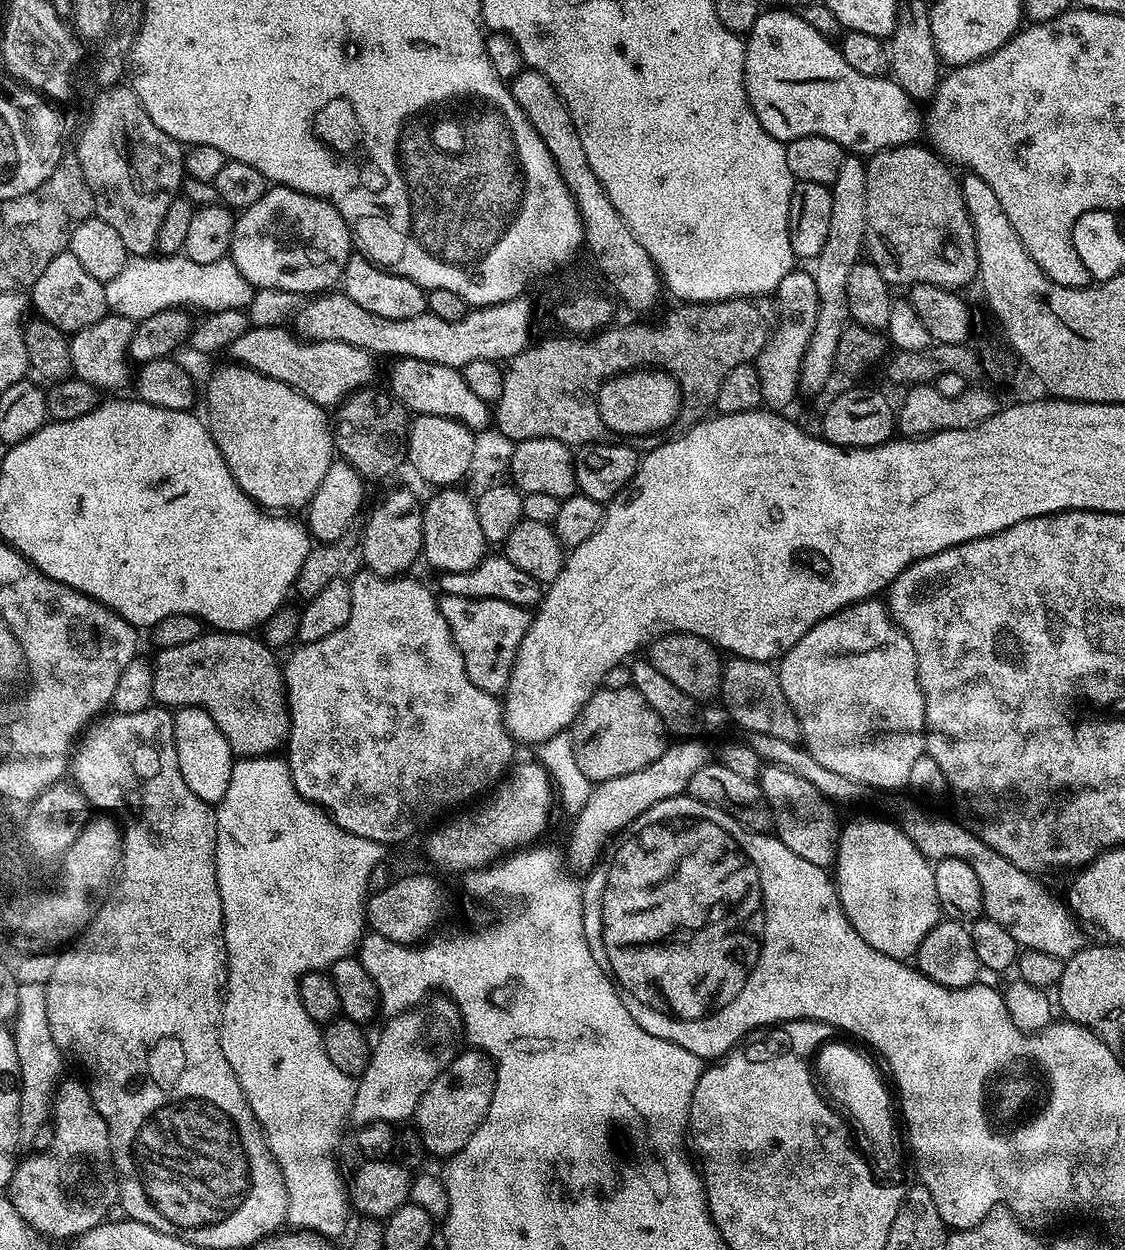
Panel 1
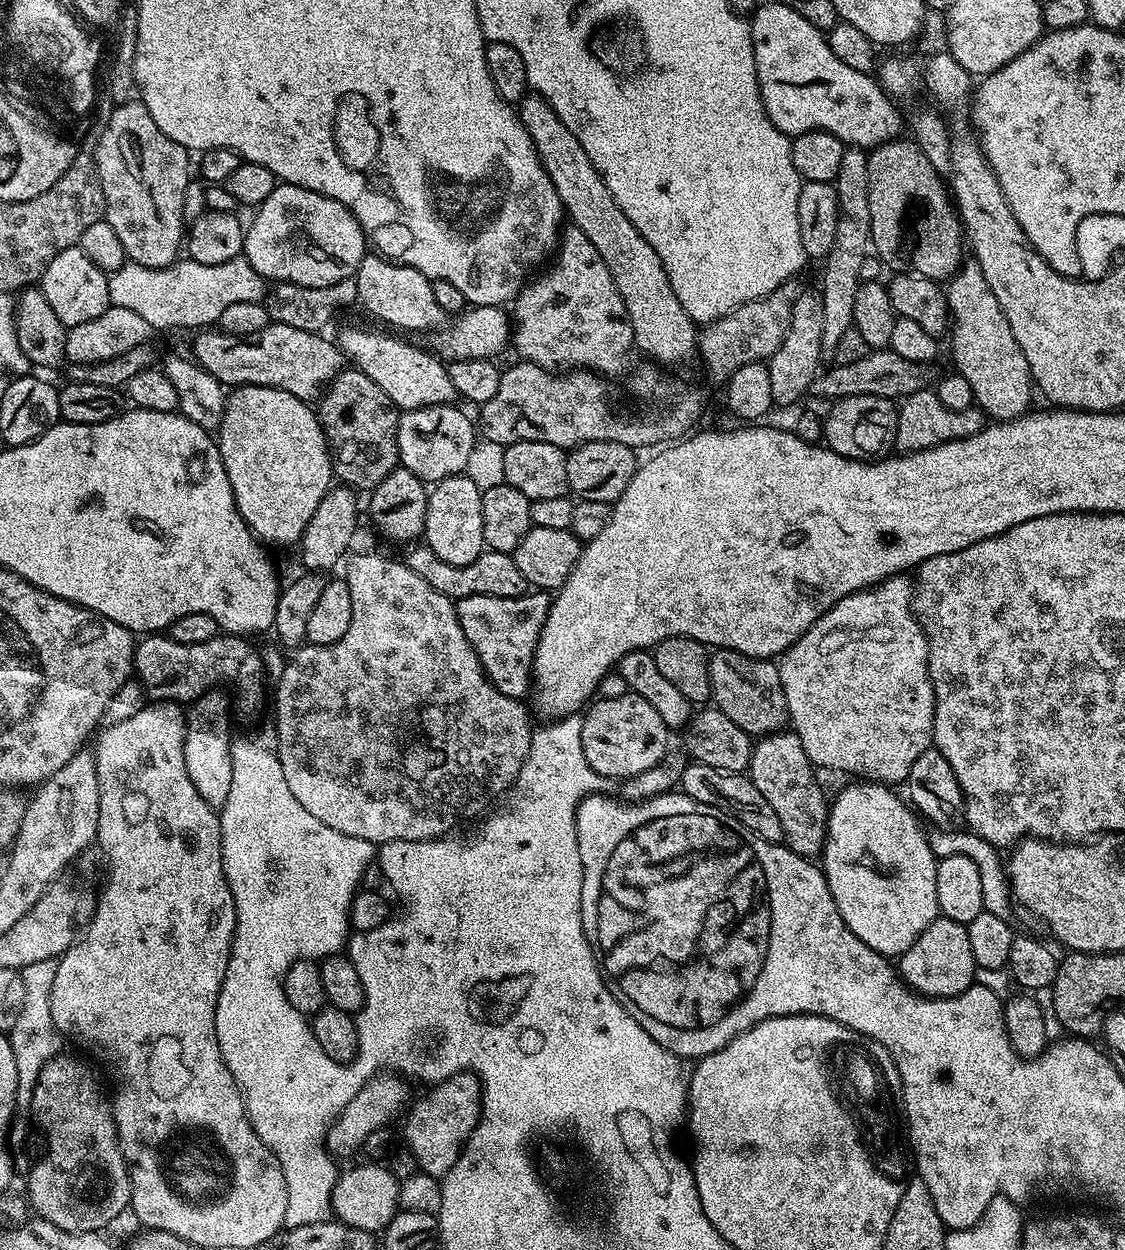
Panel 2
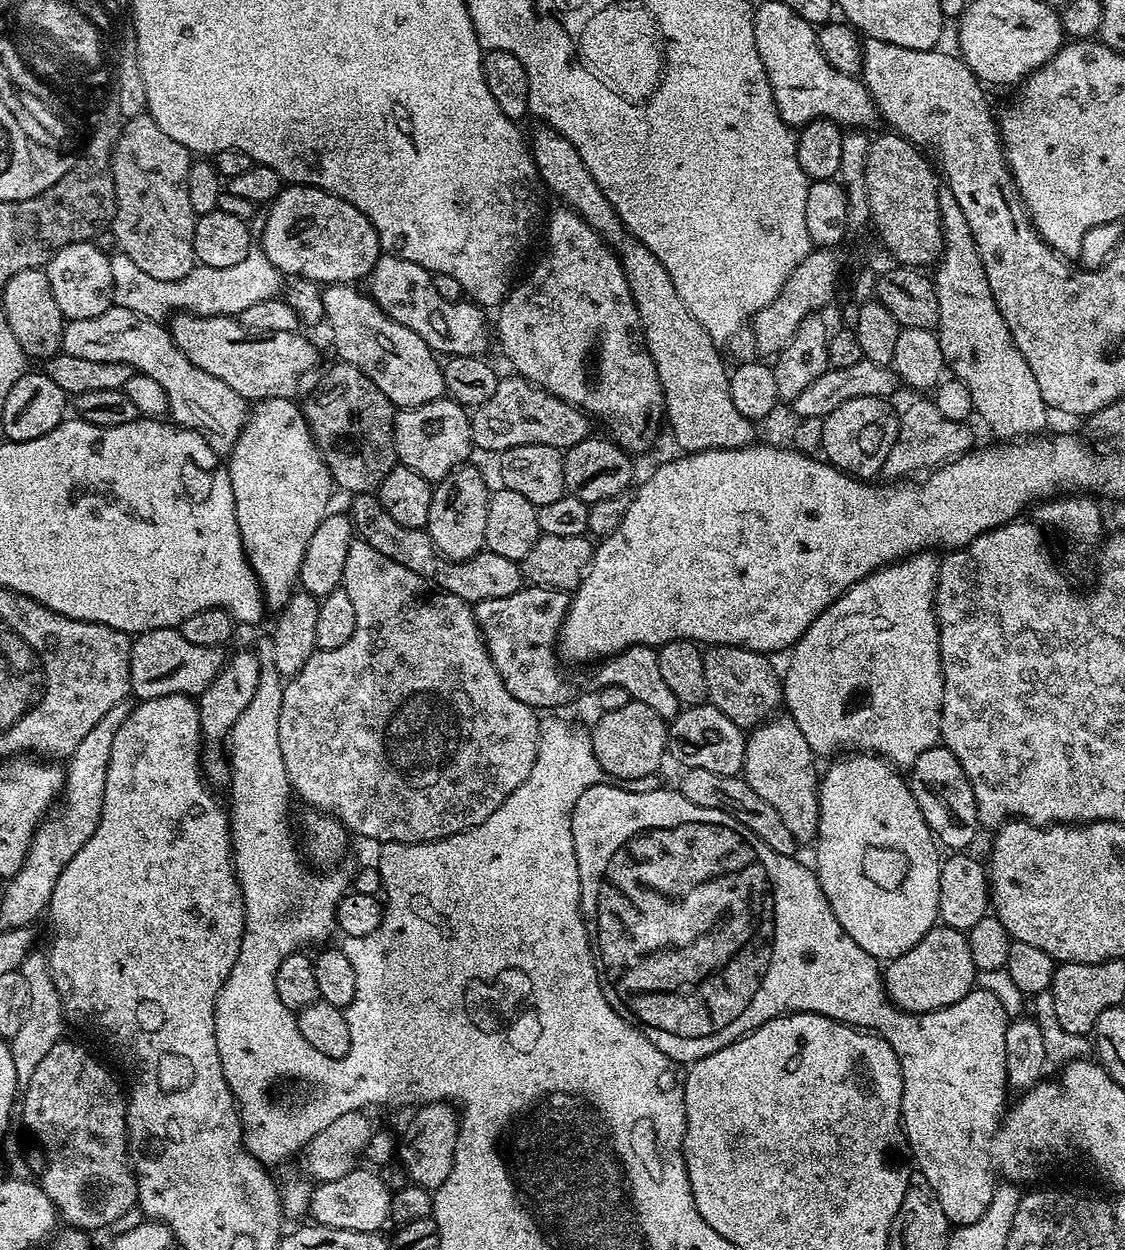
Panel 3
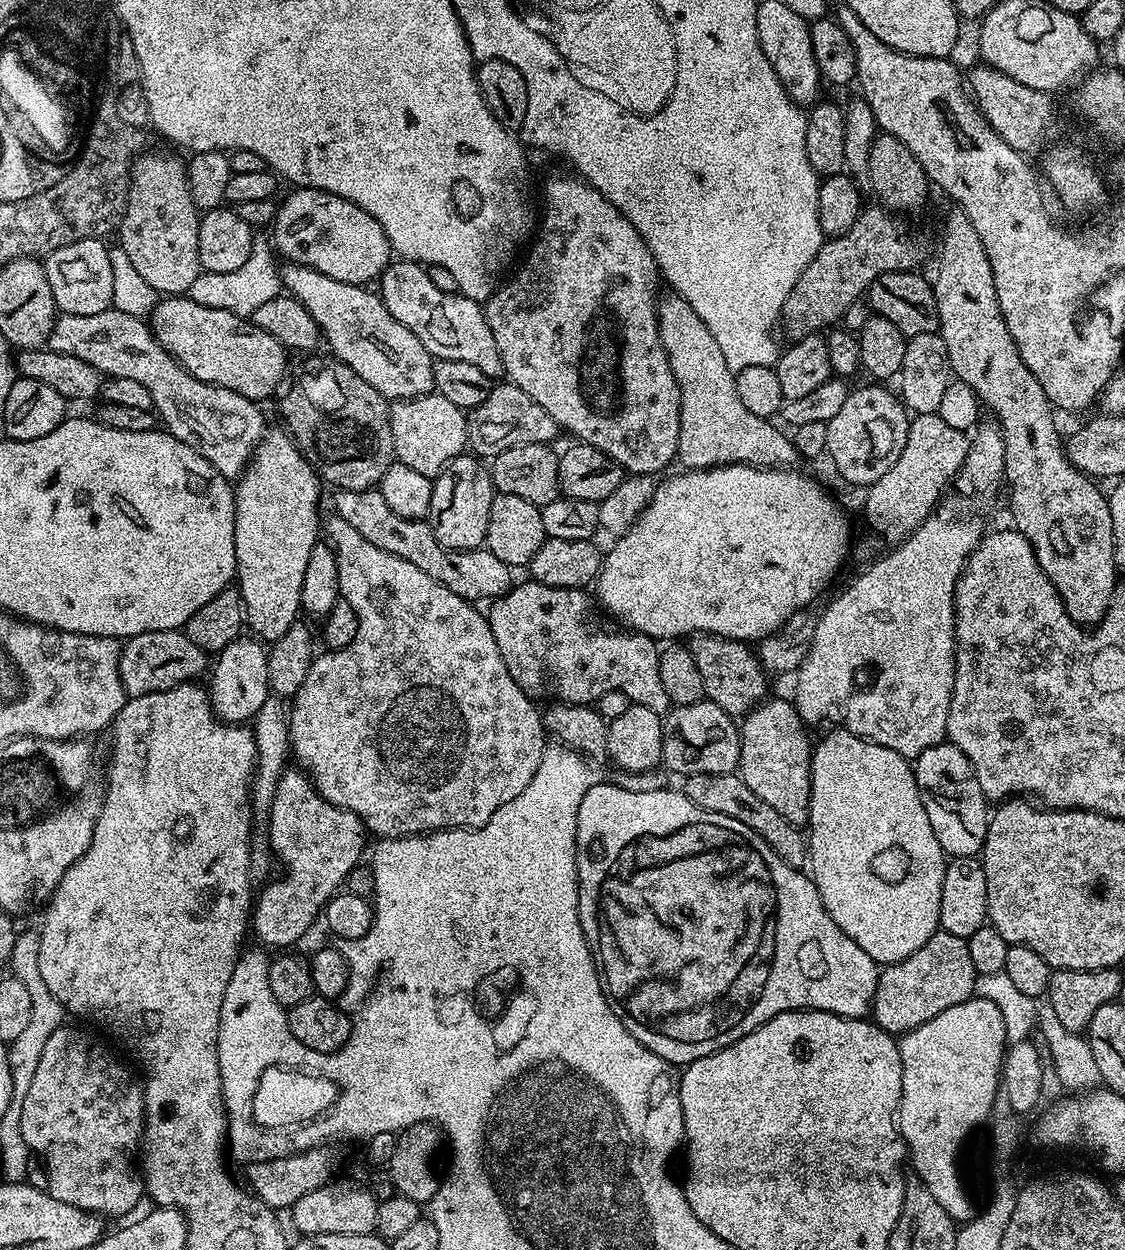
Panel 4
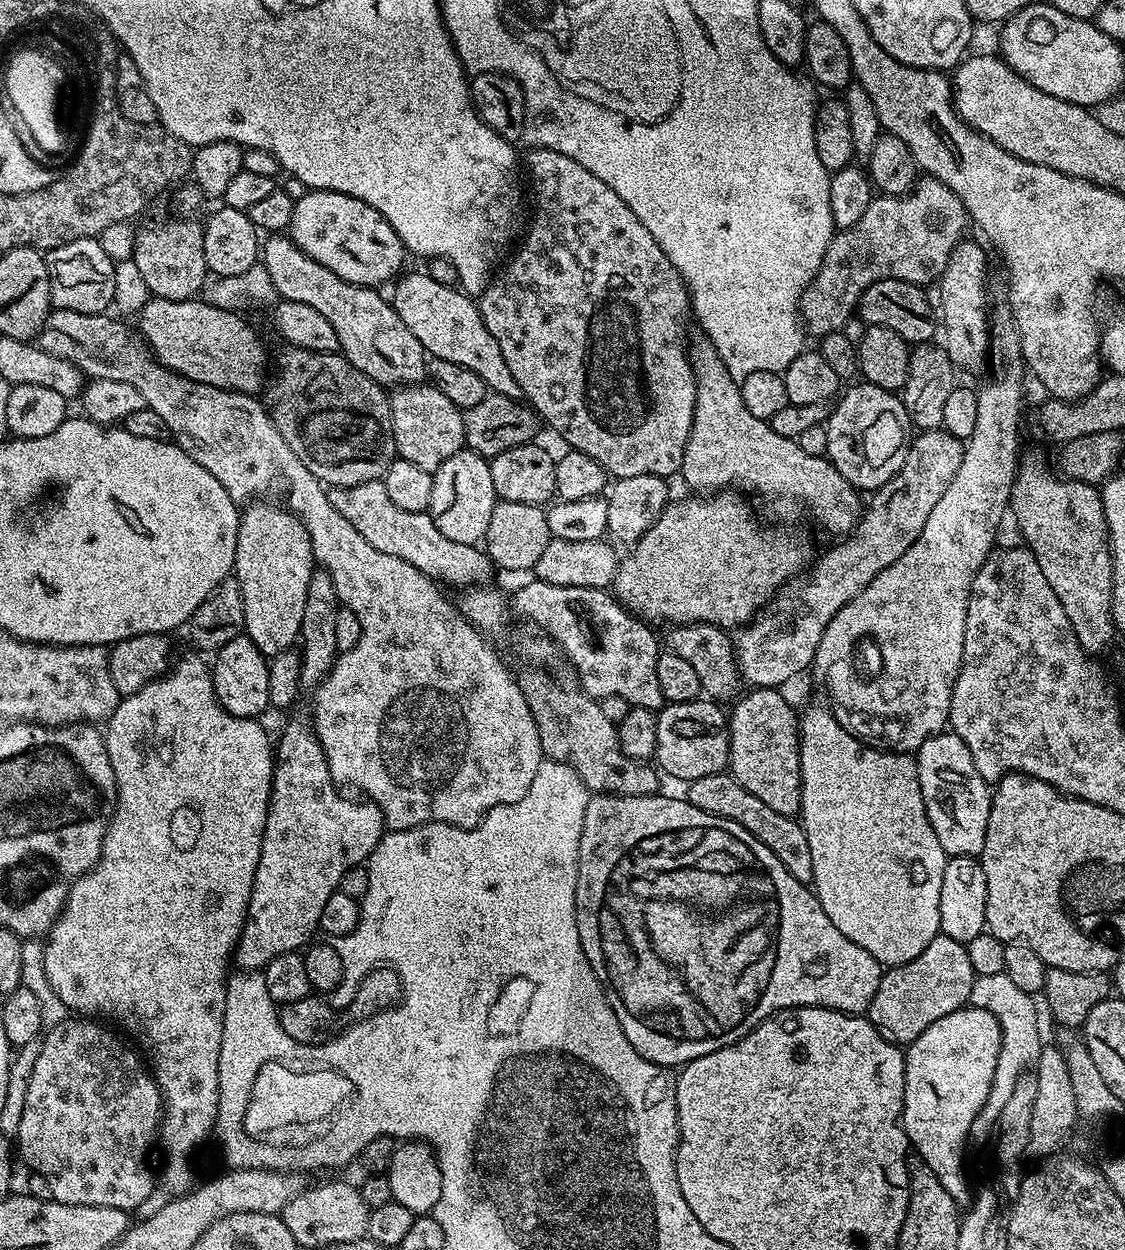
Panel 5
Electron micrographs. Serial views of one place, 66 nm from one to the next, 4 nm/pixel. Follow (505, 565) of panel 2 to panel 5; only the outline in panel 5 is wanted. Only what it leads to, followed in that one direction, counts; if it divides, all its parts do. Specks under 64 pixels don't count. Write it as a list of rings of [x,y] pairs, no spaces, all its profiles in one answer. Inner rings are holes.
[[[383,479],[362,482],[358,486],[327,489],[328,501],[374,550],[382,550],[382,554],[394,554],[394,558],[402,558],[402,562],[410,562],[422,574],[431,580],[440,581],[443,585],[453,584],[456,590],[467,590],[477,586],[484,586],[494,573],[492,559],[488,557],[483,547],[467,544],[466,542],[453,542],[446,538],[434,526],[431,516],[427,512],[411,512],[401,508],[386,494]]]

